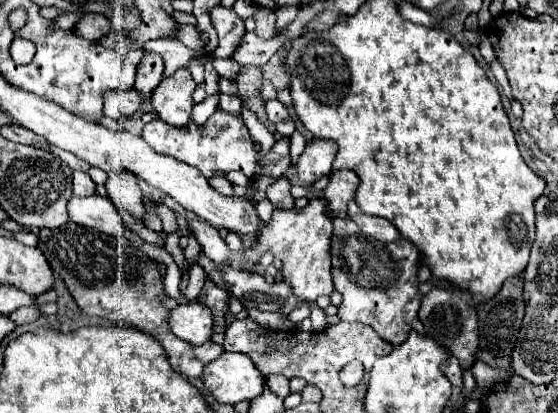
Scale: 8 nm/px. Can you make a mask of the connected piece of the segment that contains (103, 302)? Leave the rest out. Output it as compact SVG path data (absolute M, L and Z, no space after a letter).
M67 222L65 226L53 228L53 230L41 228L37 236L39 236L39 244L37 246L47 256L47 262L51 264L53 272L57 272L65 280L67 290L71 292L73 300L77 302L77 306L81 308L83 314L87 314L87 316L99 316L99 318L109 318L109 320L113 320L117 324L125 324L125 326L131 326L135 330L141 330L141 332L153 336L163 346L163 350L167 354L167 360L169 360L169 364L171 364L171 368L175 372L187 376L189 380L201 378L203 364L195 358L193 346L183 342L181 338L177 338L169 330L169 324L167 324L169 310L161 304L161 298L165 296L165 292L163 292L163 272L165 272L165 266L145 258L135 248L135 244L131 244L127 240L121 240L121 238L115 238L115 236L109 236L109 234L101 234L101 232L95 232L95 230L89 230L85 226L77 226L75 222Z

